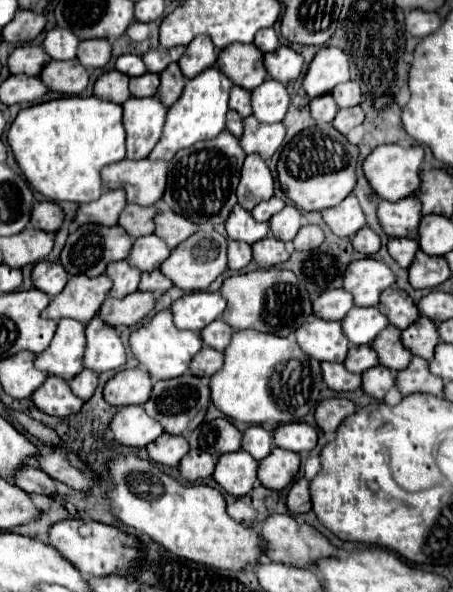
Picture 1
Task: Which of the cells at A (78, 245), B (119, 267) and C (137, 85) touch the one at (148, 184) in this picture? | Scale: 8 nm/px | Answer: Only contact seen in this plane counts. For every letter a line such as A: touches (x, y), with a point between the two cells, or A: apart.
A: apart
B: apart
C: apart

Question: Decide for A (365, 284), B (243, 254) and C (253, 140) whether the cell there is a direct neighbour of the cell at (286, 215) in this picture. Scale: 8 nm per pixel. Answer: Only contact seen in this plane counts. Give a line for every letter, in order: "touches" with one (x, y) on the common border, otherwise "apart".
A: apart
B: apart
C: apart

